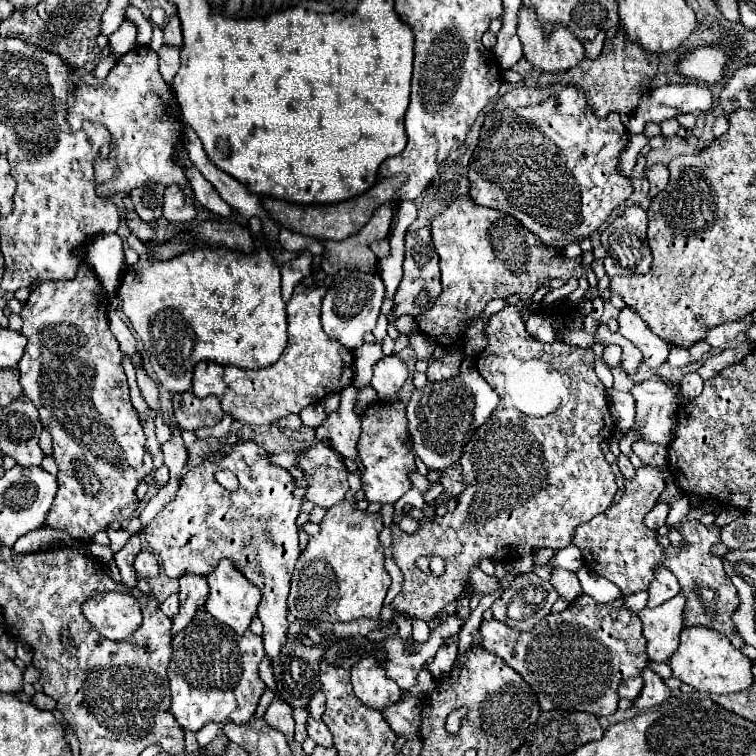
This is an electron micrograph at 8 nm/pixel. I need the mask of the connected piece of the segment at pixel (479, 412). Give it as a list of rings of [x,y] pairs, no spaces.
[[[463,335],[467,359],[461,363],[461,373],[453,379],[427,383],[417,389],[407,403],[407,419],[409,419],[409,435],[413,453],[425,463],[427,469],[443,473],[447,467],[459,461],[463,447],[473,437],[475,429],[481,427],[487,417],[495,411],[499,403],[499,395],[493,387],[481,379],[475,367],[475,353],[485,349],[485,335]]]

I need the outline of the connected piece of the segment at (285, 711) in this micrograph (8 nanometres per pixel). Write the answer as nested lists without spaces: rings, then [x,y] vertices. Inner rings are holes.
[[[273,701],[263,719],[269,723],[269,727],[281,731],[289,745],[295,743],[295,739],[293,739],[293,717],[291,717],[291,707],[287,703]]]

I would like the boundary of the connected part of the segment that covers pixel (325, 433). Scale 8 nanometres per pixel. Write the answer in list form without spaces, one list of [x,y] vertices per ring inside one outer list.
[[[349,385],[341,391],[341,405],[337,413],[329,415],[321,427],[317,427],[317,439],[329,439],[335,451],[339,451],[345,459],[357,459],[357,439],[361,431],[361,419],[353,413],[357,399],[355,385]]]

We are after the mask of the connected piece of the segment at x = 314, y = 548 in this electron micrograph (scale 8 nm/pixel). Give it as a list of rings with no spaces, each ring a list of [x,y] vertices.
[[[355,501],[333,505],[321,521],[321,531],[309,539],[307,549],[299,555],[289,593],[289,611],[297,619],[353,621],[359,617],[377,619],[383,599],[389,591],[391,577],[385,569],[379,533],[383,517],[357,509]]]

